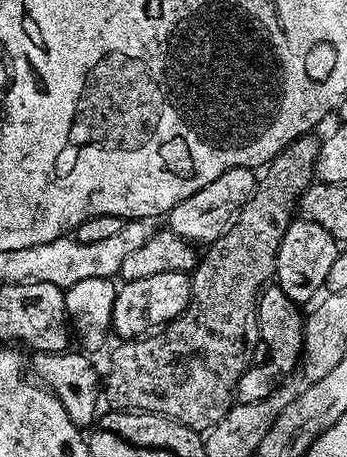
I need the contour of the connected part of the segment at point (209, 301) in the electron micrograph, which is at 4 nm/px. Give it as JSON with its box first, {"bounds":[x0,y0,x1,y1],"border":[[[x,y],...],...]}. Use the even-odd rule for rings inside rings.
{"bounds":[100,133,322,432],"border":[[[313,133],[304,134],[294,142],[290,142],[271,162],[267,162],[261,173],[257,175],[253,194],[251,194],[248,201],[238,209],[233,222],[230,223],[230,227],[228,227],[215,242],[209,243],[209,245],[205,247],[206,254],[204,250],[204,253],[199,257],[198,264],[194,267],[190,280],[190,299],[181,316],[172,319],[171,322],[166,323],[165,327],[159,329],[157,332],[151,332],[140,338],[122,340],[117,343],[119,346],[110,354],[110,371],[104,374],[104,381],[100,386],[100,398],[107,411],[159,414],[165,418],[170,418],[174,422],[179,422],[180,425],[186,426],[195,432],[209,432],[217,422],[224,420],[224,416],[230,411],[230,407],[235,401],[240,376],[251,365],[252,351],[260,342],[258,337],[258,296],[262,292],[262,287],[267,285],[267,283],[275,277],[274,269],[276,268],[277,252],[280,248],[281,238],[284,236],[285,230],[295,217],[296,207],[299,205],[302,194],[312,185],[316,178],[318,153],[320,152],[322,144],[317,137],[315,139],[314,137],[315,135]]]}

